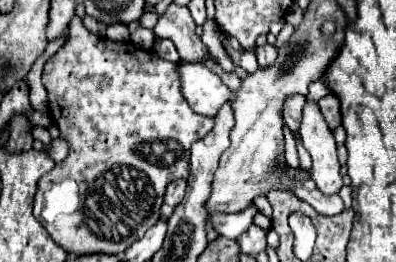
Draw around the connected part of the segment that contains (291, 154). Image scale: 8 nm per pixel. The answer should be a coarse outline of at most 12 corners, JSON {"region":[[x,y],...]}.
{"region":[[284,125],[286,137],[286,161],[292,169],[302,169],[296,141],[292,133],[288,133]]}

